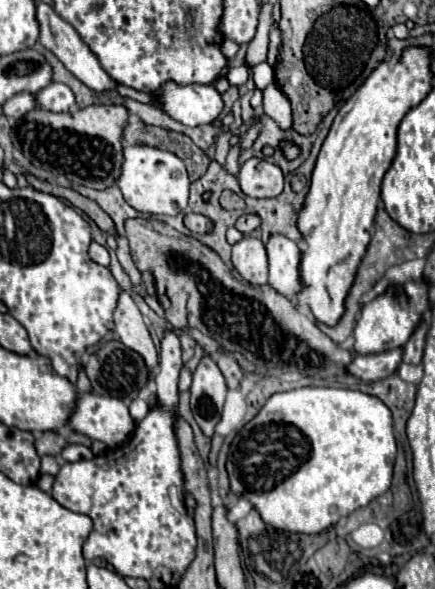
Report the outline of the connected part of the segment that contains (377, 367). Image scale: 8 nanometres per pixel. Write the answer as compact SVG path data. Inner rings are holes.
M399 348L379 352L379 354L367 354L367 356L355 354L353 360L345 366L345 372L363 382L377 382L377 380L383 380L385 376L393 374L399 368L401 356L403 356L403 352Z

